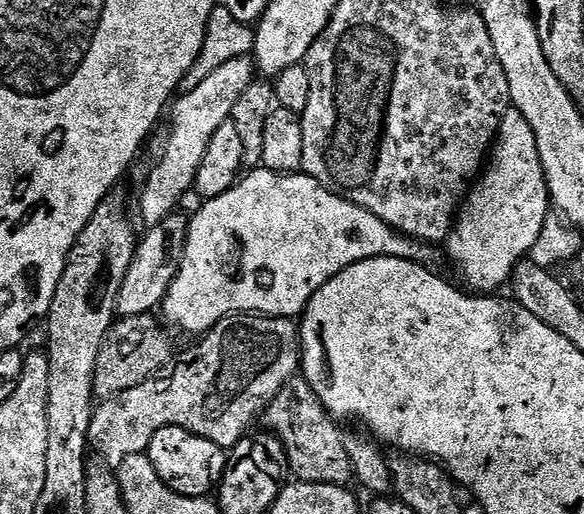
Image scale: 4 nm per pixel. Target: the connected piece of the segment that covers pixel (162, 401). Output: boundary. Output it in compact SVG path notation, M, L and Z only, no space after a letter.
M242 313L240 315L231 315L227 319L218 321L211 330L204 332L203 338L194 345L190 351L185 351L181 356L174 358L165 367L160 367L156 373L149 379L144 379L139 385L135 385L131 389L127 389L118 395L112 395L109 399L98 402L93 412L93 420L89 426L89 442L94 448L101 450L100 458L110 465L119 465L127 458L128 455L142 454L148 448L151 437L155 437L155 433L159 433L159 429L164 427L182 427L191 433L195 433L199 437L207 437L207 441L215 441L215 445L232 449L240 439L250 434L253 422L258 422L259 416L264 412L265 408L277 394L279 394L290 379L298 374L301 365L301 332L298 324L291 319L270 319L267 315L255 315L252 313Z

